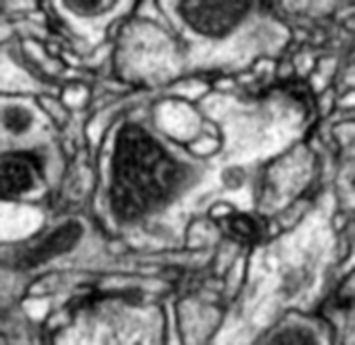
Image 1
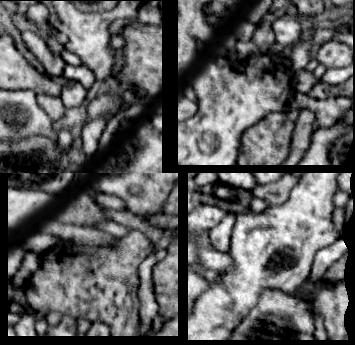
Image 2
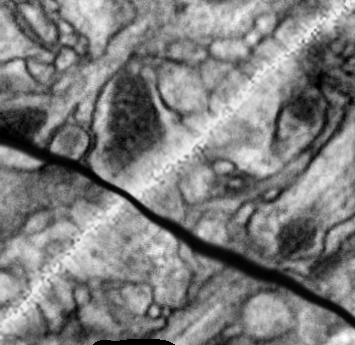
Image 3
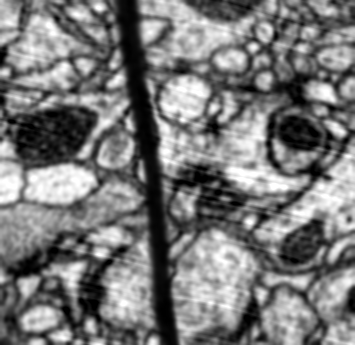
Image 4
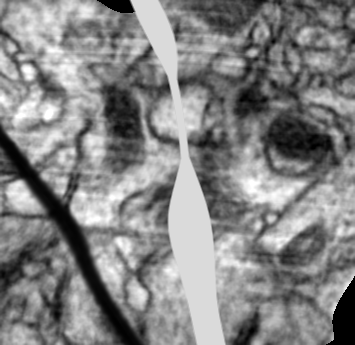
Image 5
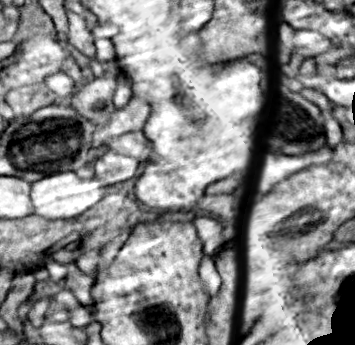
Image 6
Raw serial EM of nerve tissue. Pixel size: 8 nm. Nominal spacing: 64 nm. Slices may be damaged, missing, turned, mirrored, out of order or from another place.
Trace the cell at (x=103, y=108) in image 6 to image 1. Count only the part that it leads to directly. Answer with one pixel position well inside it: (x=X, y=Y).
(x=76, y=96)

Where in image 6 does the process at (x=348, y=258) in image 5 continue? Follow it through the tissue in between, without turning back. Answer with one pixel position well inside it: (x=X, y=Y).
(x=350, y=231)

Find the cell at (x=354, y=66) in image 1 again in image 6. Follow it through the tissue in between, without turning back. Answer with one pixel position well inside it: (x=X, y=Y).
(x=306, y=45)

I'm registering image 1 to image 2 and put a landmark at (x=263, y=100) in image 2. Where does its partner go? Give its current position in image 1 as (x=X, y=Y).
(x=286, y=131)

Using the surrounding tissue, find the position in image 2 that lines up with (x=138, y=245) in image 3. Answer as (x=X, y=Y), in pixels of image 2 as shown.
(x=98, y=279)

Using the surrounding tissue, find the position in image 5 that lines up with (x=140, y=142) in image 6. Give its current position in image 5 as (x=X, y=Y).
(x=74, y=157)

